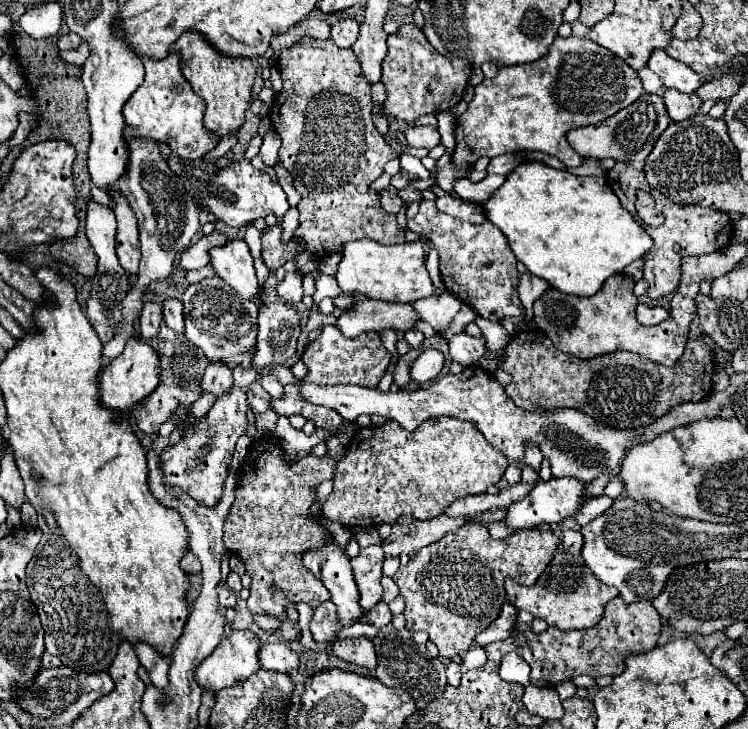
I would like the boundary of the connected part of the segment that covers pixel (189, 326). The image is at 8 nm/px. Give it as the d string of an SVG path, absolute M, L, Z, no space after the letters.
M212 276L198 284L190 284L182 296L182 304L186 320L184 334L204 350L210 362L222 360L230 368L250 366L258 330L258 306L254 302L240 298L240 294L236 294L236 290L232 290L226 282L222 282L218 276Z

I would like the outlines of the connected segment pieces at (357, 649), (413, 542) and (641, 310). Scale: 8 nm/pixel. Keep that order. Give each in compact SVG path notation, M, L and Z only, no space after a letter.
M338 638L332 644L332 652L346 662L364 666L368 670L376 668L376 652L370 638Z
M436 516L432 520L416 520L416 518L398 518L396 524L392 524L394 534L390 536L390 542L384 540L384 554L386 556L400 556L400 554L414 554L416 550L428 546L430 542L440 540L444 534L458 530L468 518L448 518L448 516Z
M638 304L636 308L636 318L644 326L656 326L668 318L668 310L660 306L648 306L648 304Z

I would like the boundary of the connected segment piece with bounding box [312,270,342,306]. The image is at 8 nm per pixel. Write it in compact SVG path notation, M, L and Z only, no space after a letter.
M316 270L316 276L314 276L314 284L316 284L316 292L314 292L314 304L318 306L322 298L336 298L340 296L342 292L338 290L338 284L336 284L336 278L334 276L328 276L320 270Z

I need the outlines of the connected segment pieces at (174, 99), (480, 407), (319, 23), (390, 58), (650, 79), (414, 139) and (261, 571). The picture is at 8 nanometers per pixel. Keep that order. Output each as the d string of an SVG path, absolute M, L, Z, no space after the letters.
M168 54L164 60L146 58L144 68L144 82L124 104L122 112L126 124L136 128L134 134L140 138L152 138L156 142L166 142L172 152L184 160L200 160L204 154L212 152L218 146L220 138L216 138L216 134L212 134L202 122L204 100L184 78L180 54Z
M468 366L464 368L460 374L446 374L442 380L432 382L428 388L418 388L418 390L398 390L398 392L382 392L378 388L364 388L364 386L354 386L354 384L346 384L346 386L312 386L312 384L304 384L300 394L308 400L308 402L316 402L328 408L334 408L342 418L346 420L356 420L360 414L380 414L388 420L396 420L402 428L406 428L408 432L416 430L422 422L426 422L428 418L438 418L448 414L450 418L458 418L458 420L466 420L472 422L482 434L484 438L506 456L508 460L508 468L504 472L504 478L510 484L518 484L520 482L520 474L524 464L524 454L526 454L526 444L534 442L540 452L544 454L544 458L550 462L552 466L552 474L556 478L564 478L564 476L572 476L578 478L580 482L592 482L596 480L600 474L610 474L612 470L616 470L630 446L630 442L638 436L644 434L646 426L638 426L638 430L610 430L610 426L600 426L594 418L588 418L586 414L580 414L580 410L520 410L514 406L512 398L506 396L504 388L492 378L488 376L486 370L480 370L480 366Z
M306 18L306 20L298 22L296 26L292 26L288 32L278 34L270 42L274 58L278 58L280 52L286 50L288 46L294 46L296 42L300 42L300 38L326 40L326 38L330 38L330 24L324 18Z
M402 24L396 34L388 36L388 54L382 64L382 84L386 88L384 114L412 124L424 114L450 110L462 100L472 66L466 58L446 58L432 48L424 32L414 24Z
M642 68L638 72L638 76L642 78L642 84L644 84L646 92L650 92L650 94L662 94L664 86L662 86L662 82L660 82L660 78L656 74L652 74L648 68Z
M408 126L406 132L406 142L408 146L414 148L434 148L436 144L440 144L440 134L434 126Z
M258 438L242 462L242 480L224 524L224 544L244 562L246 574L252 578L250 598L246 600L250 614L278 618L280 628L276 634L286 642L296 642L302 636L288 618L288 606L306 602L310 608L316 608L328 600L328 590L302 566L302 552L310 544L322 542L322 530L310 520L308 510L320 482L334 476L334 464L336 460L330 456L304 456L288 464L276 438Z

